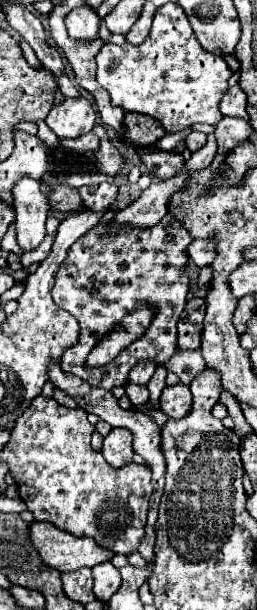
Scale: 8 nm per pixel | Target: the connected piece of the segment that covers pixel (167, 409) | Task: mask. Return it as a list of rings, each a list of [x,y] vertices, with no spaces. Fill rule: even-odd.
[[[178,383],[172,387],[166,387],[160,395],[160,411],[164,411],[168,417],[180,419],[190,411],[192,393],[186,385]]]

